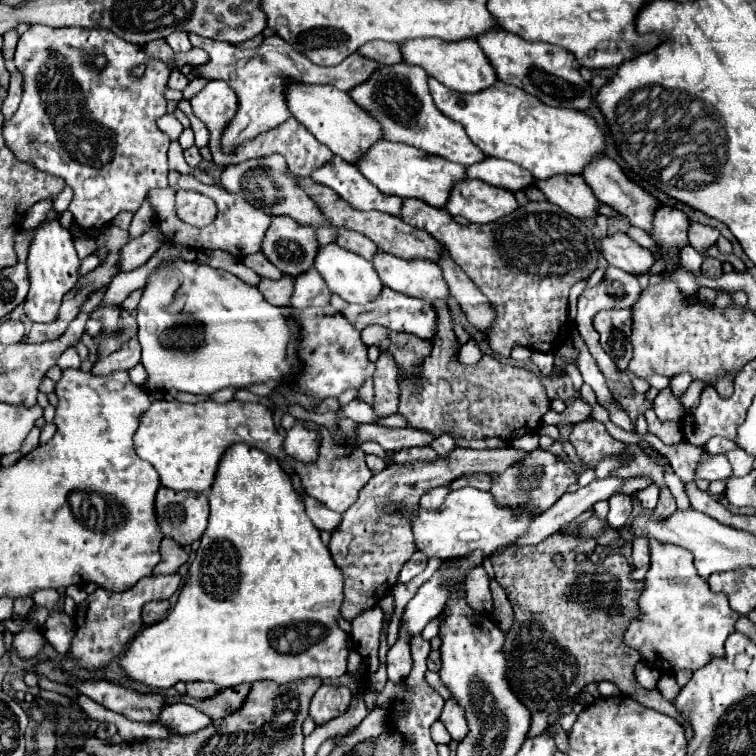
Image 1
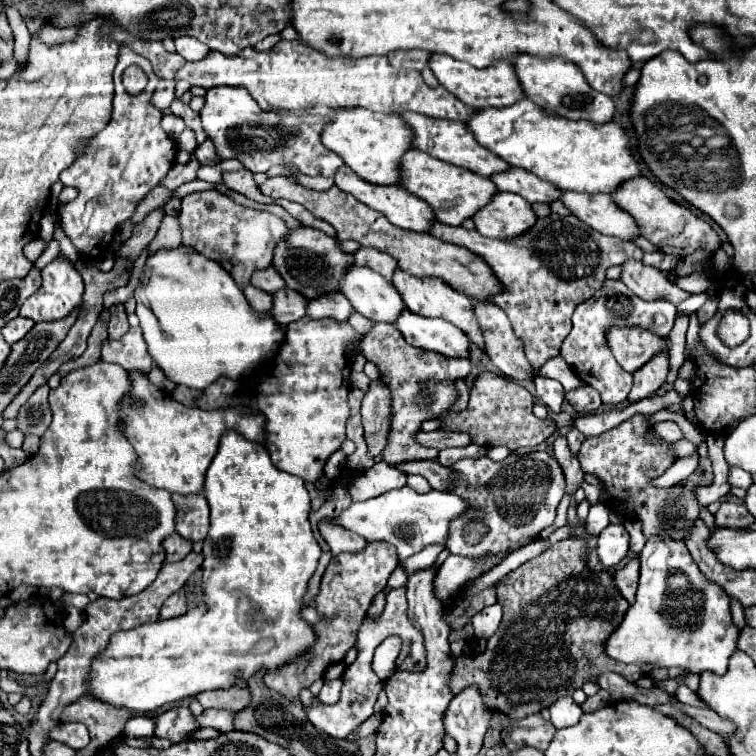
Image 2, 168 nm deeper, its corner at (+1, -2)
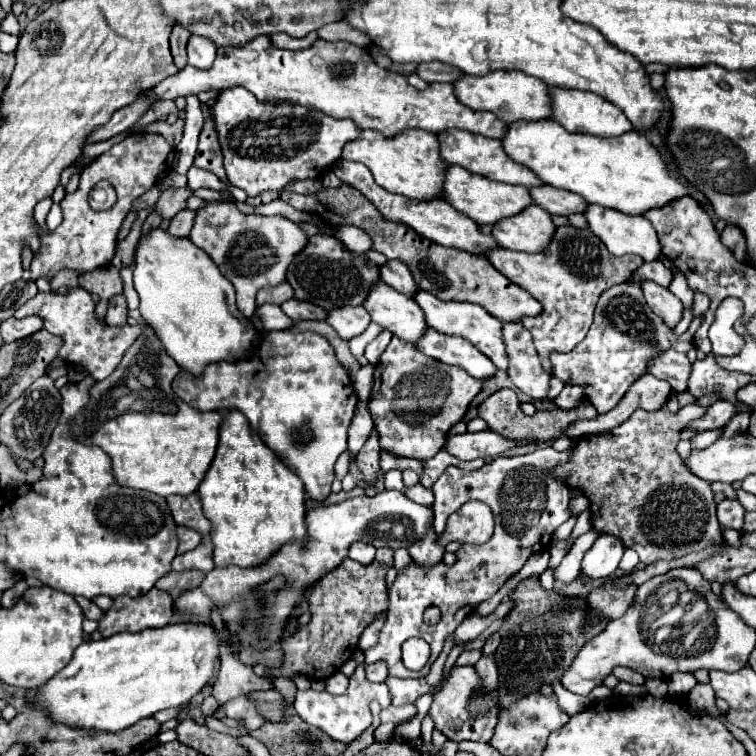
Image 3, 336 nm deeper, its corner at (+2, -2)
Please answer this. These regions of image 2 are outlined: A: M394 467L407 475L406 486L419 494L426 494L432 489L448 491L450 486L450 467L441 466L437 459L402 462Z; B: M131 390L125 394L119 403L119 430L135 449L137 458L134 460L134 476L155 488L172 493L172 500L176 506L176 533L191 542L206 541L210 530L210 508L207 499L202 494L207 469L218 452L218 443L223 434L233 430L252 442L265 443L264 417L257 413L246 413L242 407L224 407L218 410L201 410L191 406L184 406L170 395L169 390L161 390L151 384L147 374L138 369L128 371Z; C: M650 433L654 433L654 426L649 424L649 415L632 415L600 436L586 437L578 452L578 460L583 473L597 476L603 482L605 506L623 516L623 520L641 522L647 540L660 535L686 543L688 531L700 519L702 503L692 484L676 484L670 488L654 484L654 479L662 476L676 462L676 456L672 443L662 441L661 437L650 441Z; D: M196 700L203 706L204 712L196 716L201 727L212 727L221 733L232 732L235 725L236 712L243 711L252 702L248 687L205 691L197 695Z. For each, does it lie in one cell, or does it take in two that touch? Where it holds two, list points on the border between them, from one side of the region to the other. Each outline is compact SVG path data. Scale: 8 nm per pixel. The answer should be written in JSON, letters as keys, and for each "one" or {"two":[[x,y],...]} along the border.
{"A":{"two":[[407,475],[420,474],[431,489]]},"B":{"two":[[172,493],[187,493],[201,493]]},"C":"one","D":{"two":[[204,709],[228,708],[232,709],[235,713]]}}

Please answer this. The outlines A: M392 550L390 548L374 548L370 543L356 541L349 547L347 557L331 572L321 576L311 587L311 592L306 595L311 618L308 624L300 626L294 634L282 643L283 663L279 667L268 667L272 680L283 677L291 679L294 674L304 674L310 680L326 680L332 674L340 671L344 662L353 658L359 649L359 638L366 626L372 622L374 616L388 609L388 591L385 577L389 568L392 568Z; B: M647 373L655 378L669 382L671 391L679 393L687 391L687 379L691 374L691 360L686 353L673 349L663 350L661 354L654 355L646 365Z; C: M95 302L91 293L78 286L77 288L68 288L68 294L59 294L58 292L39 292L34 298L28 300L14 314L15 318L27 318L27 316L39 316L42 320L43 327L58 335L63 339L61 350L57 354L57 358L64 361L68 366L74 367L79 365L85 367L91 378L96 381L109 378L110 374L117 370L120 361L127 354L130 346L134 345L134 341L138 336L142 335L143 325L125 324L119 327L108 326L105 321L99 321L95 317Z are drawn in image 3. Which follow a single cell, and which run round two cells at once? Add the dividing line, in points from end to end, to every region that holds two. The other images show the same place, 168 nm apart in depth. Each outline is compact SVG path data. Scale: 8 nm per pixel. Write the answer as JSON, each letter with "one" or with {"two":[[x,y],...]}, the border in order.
{"A":{"two":[[376,549],[371,562],[365,565],[347,557]]},"B":"one","C":"one"}

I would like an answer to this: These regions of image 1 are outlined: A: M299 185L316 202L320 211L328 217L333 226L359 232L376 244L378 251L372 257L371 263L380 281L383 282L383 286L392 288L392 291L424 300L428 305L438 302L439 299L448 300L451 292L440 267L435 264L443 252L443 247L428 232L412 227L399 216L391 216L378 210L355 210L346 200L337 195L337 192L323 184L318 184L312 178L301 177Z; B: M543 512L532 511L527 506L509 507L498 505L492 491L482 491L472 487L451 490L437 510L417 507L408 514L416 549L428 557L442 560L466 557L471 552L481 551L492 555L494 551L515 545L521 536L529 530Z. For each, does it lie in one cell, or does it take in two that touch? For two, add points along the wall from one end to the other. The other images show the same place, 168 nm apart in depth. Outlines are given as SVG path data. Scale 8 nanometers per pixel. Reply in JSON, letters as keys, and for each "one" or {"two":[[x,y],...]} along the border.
{"A":{"two":[[378,251],[392,253],[404,259],[428,259],[434,263]]},"B":"one"}

